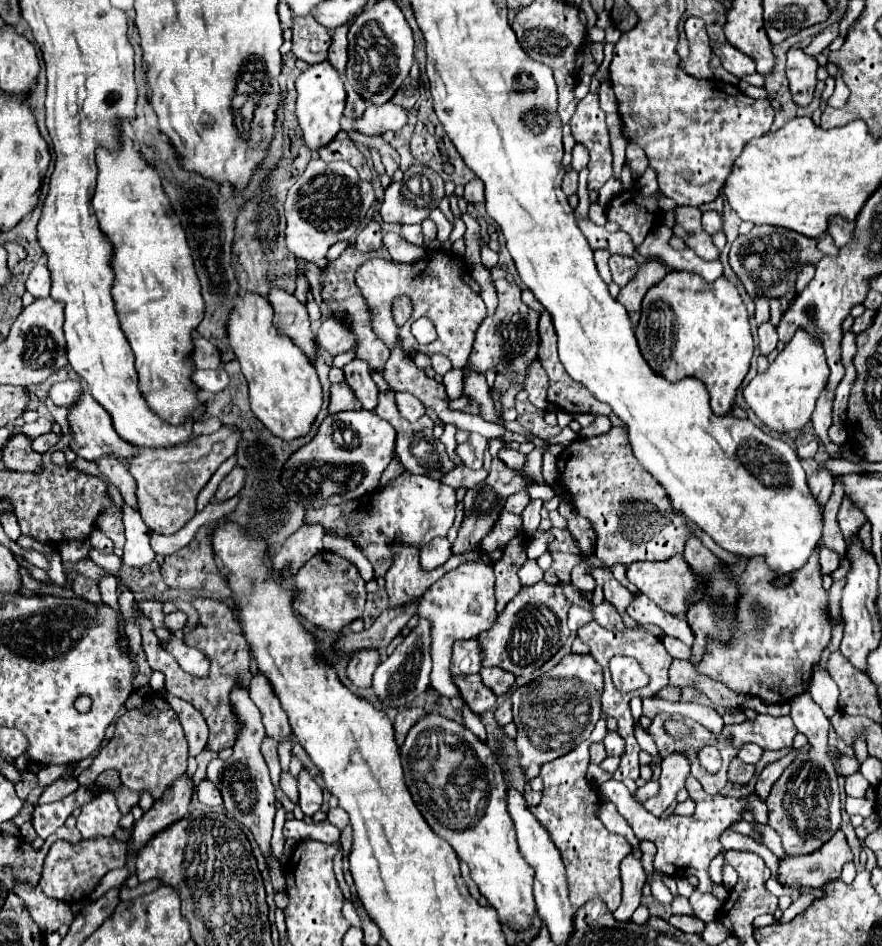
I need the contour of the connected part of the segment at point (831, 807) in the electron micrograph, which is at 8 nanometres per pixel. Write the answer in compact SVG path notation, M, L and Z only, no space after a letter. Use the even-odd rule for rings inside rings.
M804 693L792 701L790 717L800 733L808 737L810 751L798 753L796 759L784 769L780 779L774 783L766 805L770 815L770 827L780 833L784 851L788 855L804 855L822 847L840 827L840 795L838 777L828 757L828 731L830 721L822 709L812 701L810 693Z

